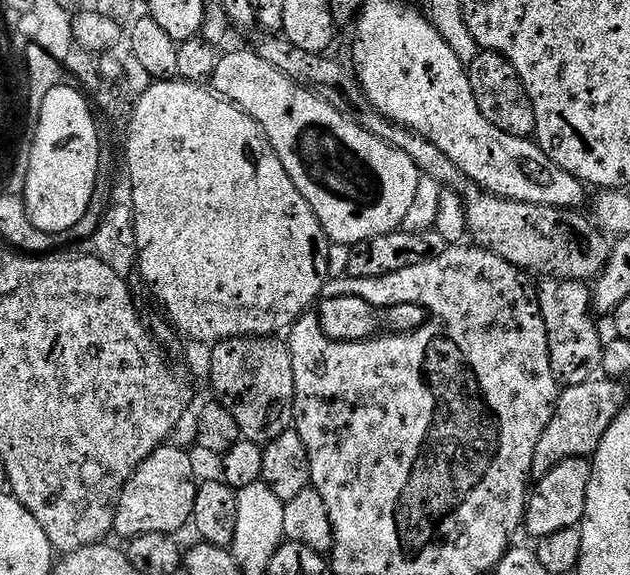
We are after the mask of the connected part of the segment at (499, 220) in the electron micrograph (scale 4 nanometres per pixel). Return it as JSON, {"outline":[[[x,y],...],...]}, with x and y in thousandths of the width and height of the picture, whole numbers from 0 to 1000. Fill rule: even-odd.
{"outline":[[[448,63],[417,64],[424,66],[414,68],[411,80],[408,78],[408,92],[414,97],[414,104],[433,111],[433,118],[440,118],[440,125],[459,132],[459,139],[465,139],[473,150],[483,150],[486,157],[505,163],[510,174],[516,174],[516,181],[535,188],[535,195],[541,195],[541,202],[560,209],[560,216],[579,223],[592,237],[603,240],[606,247],[614,247],[624,257],[643,264],[643,271],[649,271],[649,278],[656,278],[656,285],[662,285],[667,304],[678,308],[679,303],[687,315],[698,317],[703,327],[727,337],[735,346],[735,377],[741,383],[740,405],[744,414],[748,407],[746,419],[752,426],[786,440],[832,475],[856,477],[854,482],[875,487],[910,485],[913,489],[935,490],[940,489],[938,483],[949,475],[954,477],[962,468],[963,454],[968,449],[968,419],[951,405],[949,395],[930,374],[922,376],[919,372],[922,369],[916,365],[808,350],[805,344],[792,344],[786,337],[773,336],[756,317],[744,313],[744,306],[732,301],[719,285],[719,278],[713,278],[713,271],[706,271],[706,264],[700,264],[700,257],[681,250],[681,243],[675,237],[668,237],[654,226],[644,226],[643,221],[619,212],[611,200],[598,197],[590,188],[583,163],[571,155],[568,137],[552,117],[549,122],[541,110],[530,108],[525,97],[519,94],[484,90],[478,83],[471,83],[471,77],[465,77],[457,66]]]}

